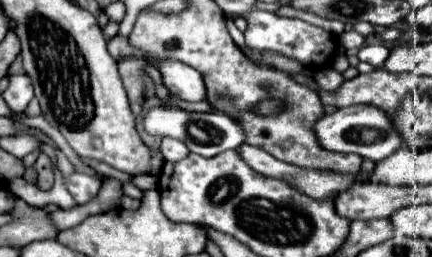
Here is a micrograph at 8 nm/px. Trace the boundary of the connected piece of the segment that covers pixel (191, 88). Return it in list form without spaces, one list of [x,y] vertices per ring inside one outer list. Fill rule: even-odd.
[[[168,61],[164,65],[160,63],[158,71],[164,77],[166,89],[174,97],[178,97],[182,101],[190,101],[190,103],[196,103],[196,101],[204,101],[206,99],[208,91],[204,87],[204,79],[190,65],[184,65],[180,61]]]

